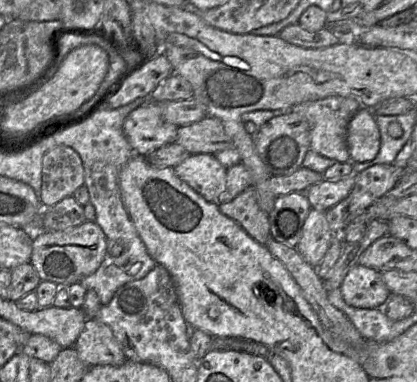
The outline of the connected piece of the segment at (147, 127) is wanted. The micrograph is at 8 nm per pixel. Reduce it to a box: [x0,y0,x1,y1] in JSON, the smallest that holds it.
[123,101,179,156]

